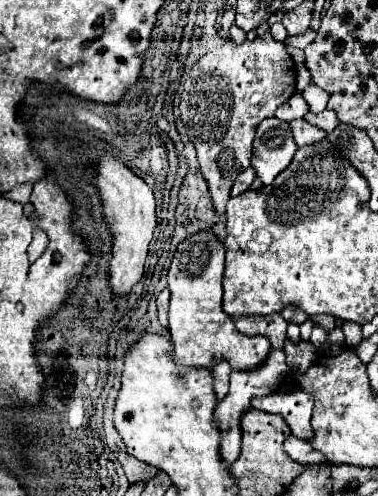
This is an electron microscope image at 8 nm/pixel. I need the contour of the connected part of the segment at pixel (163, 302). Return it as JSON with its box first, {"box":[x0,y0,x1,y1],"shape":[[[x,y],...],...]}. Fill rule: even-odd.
{"box":[156,290,170,328],"shape":[[[162,290],[158,294],[158,298],[156,298],[156,302],[158,302],[158,320],[160,320],[160,324],[164,328],[168,326],[168,316],[166,316],[166,312],[168,312],[168,298],[170,298],[168,290]]]}

